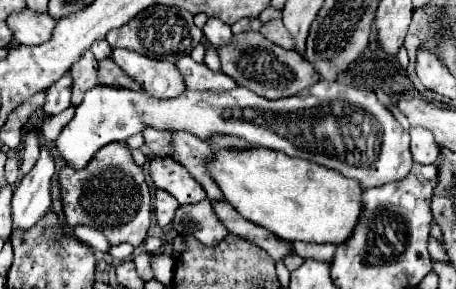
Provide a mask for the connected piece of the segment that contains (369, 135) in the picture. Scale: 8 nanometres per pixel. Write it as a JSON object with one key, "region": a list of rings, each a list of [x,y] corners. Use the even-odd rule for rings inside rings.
{"region":[[[323,79],[303,93],[277,101],[259,97],[245,87],[237,87],[229,93],[185,91],[175,99],[157,99],[141,91],[97,85],[85,93],[83,103],[75,109],[75,117],[55,139],[55,149],[67,167],[83,169],[101,147],[125,141],[127,137],[141,133],[143,127],[187,131],[199,139],[205,137],[205,141],[213,133],[243,137],[249,143],[339,171],[345,177],[357,179],[365,189],[399,181],[413,165],[409,133],[373,91]],[[351,109],[363,109],[363,115],[357,115],[357,111],[351,115]]]}

